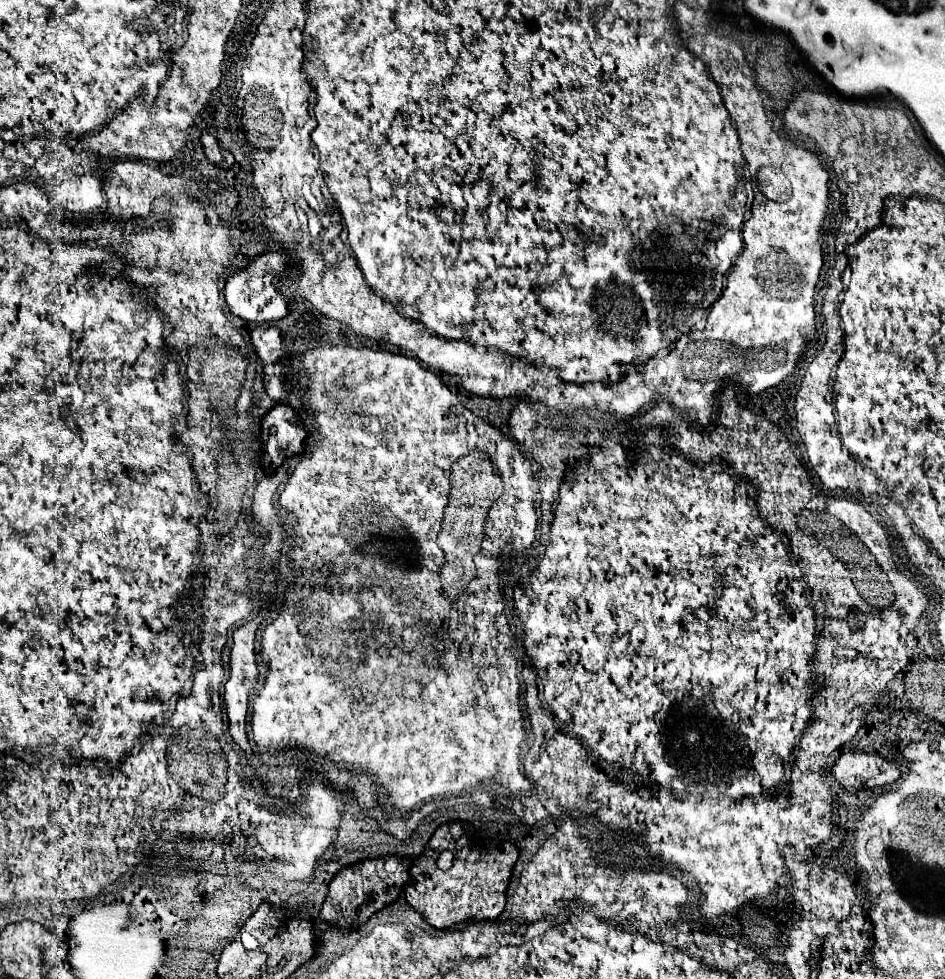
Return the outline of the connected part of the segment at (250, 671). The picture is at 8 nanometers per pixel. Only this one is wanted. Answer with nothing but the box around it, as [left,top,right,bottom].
[225,615,263,755]

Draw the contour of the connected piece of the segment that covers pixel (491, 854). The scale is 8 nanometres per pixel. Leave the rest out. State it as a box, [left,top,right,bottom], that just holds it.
[405,841,519,929]

